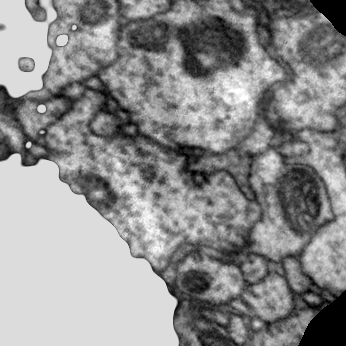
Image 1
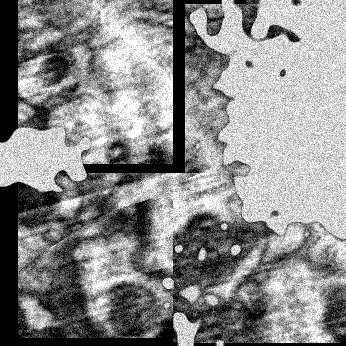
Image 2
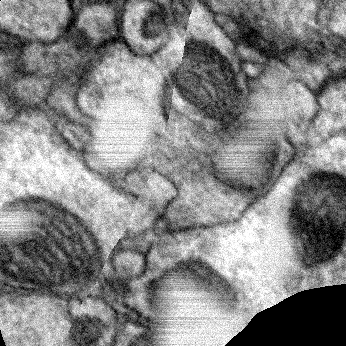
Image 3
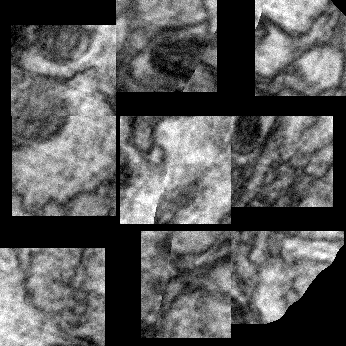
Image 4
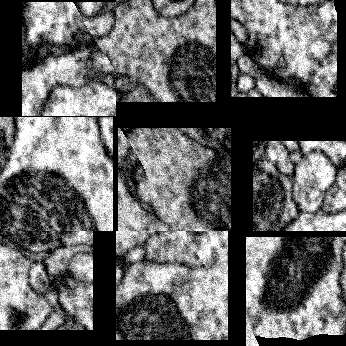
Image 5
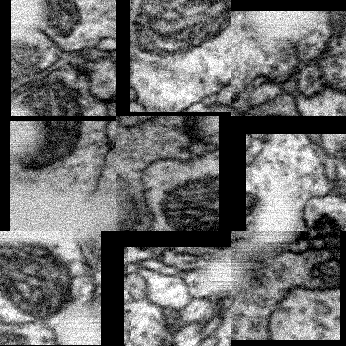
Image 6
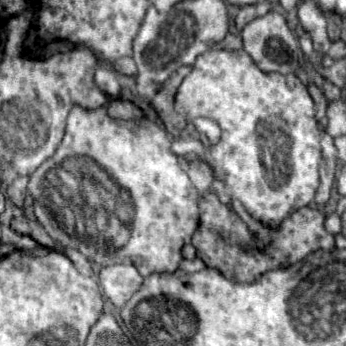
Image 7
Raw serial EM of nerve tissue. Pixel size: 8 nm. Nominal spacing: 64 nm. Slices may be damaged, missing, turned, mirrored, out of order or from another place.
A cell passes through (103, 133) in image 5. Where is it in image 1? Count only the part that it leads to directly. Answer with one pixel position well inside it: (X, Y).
(294, 202)

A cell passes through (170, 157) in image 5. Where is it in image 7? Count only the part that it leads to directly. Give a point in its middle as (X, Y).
(225, 242)

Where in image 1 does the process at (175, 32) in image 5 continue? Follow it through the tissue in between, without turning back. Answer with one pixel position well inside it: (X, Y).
(135, 199)

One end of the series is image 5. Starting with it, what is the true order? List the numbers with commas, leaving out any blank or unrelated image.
5, 3, 6, 7, 4, 2, 1

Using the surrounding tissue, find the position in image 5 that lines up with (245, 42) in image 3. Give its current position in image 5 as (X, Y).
(250, 55)

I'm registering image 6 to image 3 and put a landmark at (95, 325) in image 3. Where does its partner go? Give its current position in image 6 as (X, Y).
(67, 26)

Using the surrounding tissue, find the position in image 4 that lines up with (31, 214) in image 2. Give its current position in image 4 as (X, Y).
(165, 38)

